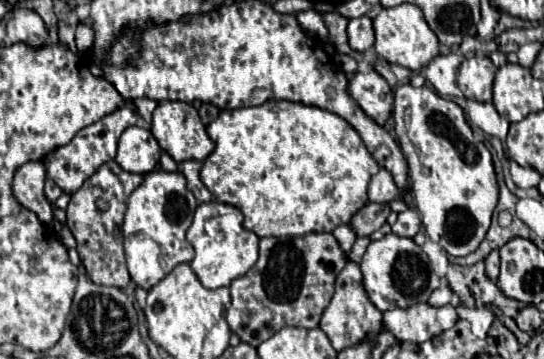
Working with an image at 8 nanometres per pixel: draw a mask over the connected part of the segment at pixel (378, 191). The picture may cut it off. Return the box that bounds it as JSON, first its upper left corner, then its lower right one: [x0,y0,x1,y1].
[369,168,399,202]

